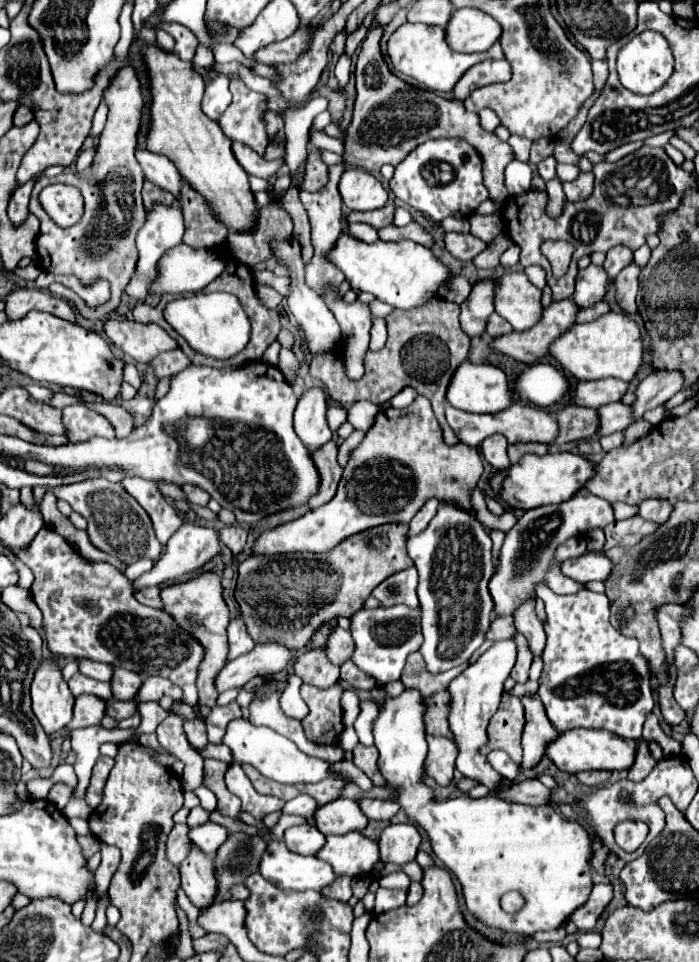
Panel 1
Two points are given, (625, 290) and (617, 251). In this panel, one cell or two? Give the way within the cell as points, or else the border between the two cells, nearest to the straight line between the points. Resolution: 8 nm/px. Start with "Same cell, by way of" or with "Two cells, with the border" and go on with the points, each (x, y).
Two cells, with the border (613, 284), (614, 280), (616, 280), (616, 278), (618, 277), (618, 274), (622, 272), (624, 268), (627, 268), (627, 265), (632, 265), (634, 263)

